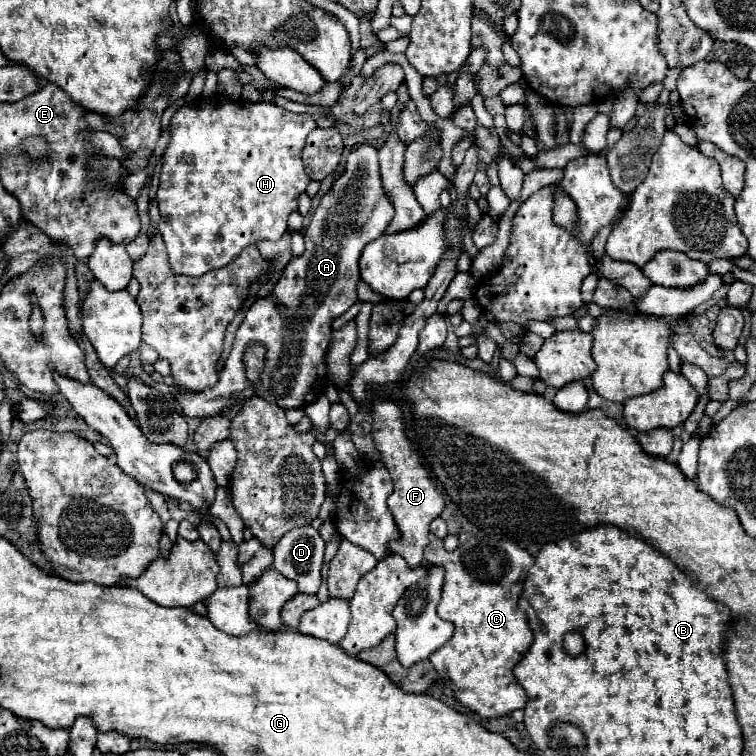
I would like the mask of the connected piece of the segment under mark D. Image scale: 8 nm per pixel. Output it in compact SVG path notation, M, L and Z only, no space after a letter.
M312 525L298 527L284 535L274 551L274 567L286 579L296 581L300 593L316 595L322 583L322 563L324 539Z

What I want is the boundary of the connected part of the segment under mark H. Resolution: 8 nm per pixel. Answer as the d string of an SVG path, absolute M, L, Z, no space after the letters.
M200 97L200 99L194 99L192 103L188 105L182 105L174 117L172 117L172 123L170 123L170 141L168 141L168 147L162 155L162 169L160 169L160 187L158 187L158 211L160 211L160 223L158 223L158 233L162 235L164 239L164 245L168 249L168 255L170 255L170 263L172 263L172 271L176 271L178 275L192 275L192 277L198 277L198 275L204 275L212 269L220 269L220 267L226 267L230 265L246 247L262 241L262 239L270 239L270 241L278 241L286 229L288 229L288 215L292 211L298 209L298 197L302 193L306 193L306 187L310 183L310 177L306 175L304 171L304 163L302 163L302 149L304 149L304 143L306 143L306 137L308 133L316 129L316 123L310 115L296 115L296 113L290 113L282 107L276 107L274 103L250 103L250 101L244 101L244 99L226 99L226 97L214 97L214 99L208 99L208 97Z

